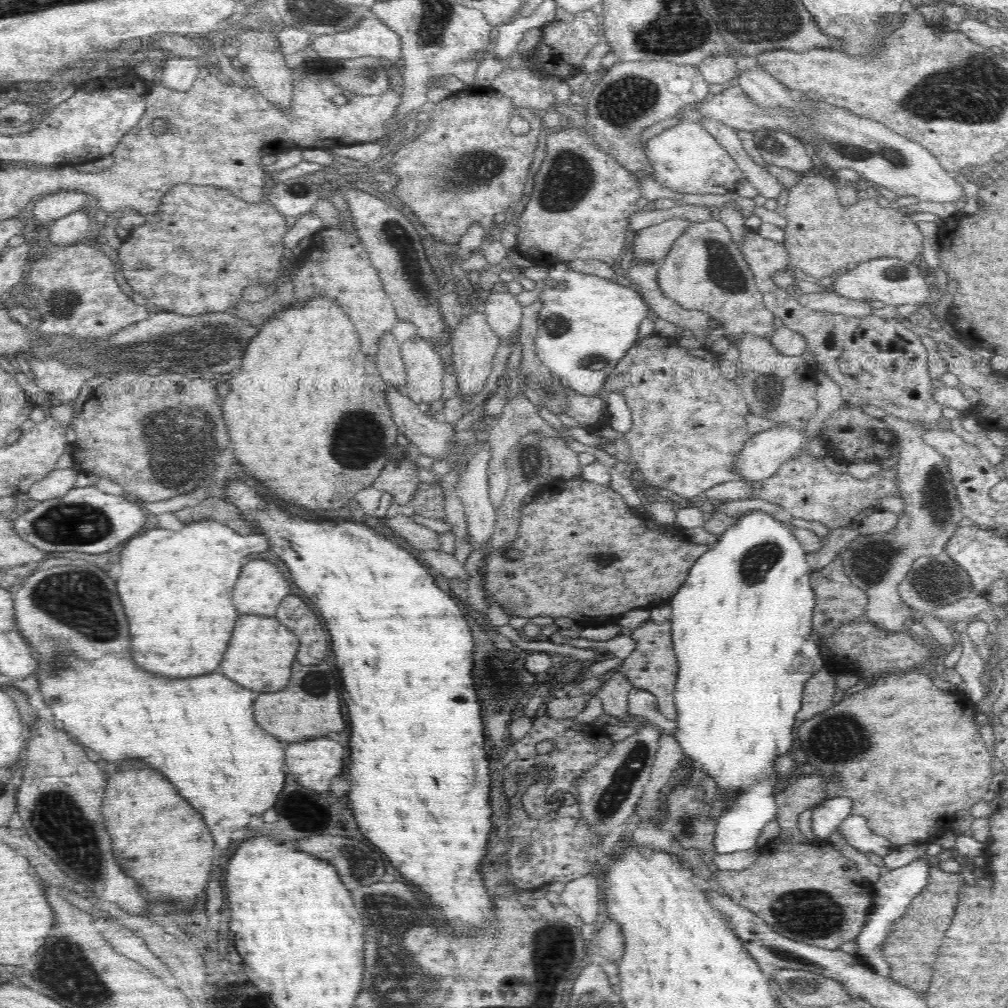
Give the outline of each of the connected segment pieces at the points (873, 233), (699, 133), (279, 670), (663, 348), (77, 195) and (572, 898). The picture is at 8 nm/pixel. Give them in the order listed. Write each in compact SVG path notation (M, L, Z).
M821 174L800 176L799 181L789 189L782 212L787 219L782 243L791 266L819 280L881 257L911 263L919 261L924 237L910 215L898 212L895 205L879 206L877 199L870 198L844 207L832 182L828 176Z
M686 122L664 130L646 142L644 151L654 169L654 178L676 192L721 195L734 191L734 184L744 179L735 159L699 122Z
M258 614L239 615L218 672L257 693L282 690L290 680L299 640L277 618Z
M651 334L638 339L627 350L603 384L605 392L619 392L630 407L632 428L624 432L623 440L630 445L635 468L642 472L650 485L672 491L684 499L697 497L724 482L749 482L735 472L735 461L744 443L751 437L744 419L749 413L749 406L743 390L734 382L724 380L716 363L714 354L705 349L674 346L666 337Z
M62 190L51 195L41 196L34 201L33 214L36 222L50 224L71 212L84 208L86 195L74 190Z
M588 874L568 882L560 894L560 902L570 906L584 924L595 923L598 916L598 902L601 895L601 881Z

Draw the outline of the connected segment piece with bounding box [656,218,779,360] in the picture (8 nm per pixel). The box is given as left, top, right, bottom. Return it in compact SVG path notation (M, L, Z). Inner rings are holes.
M710 218L688 226L659 263L656 281L668 299L684 309L702 310L715 324L724 325L724 334L730 340L726 350L728 360L739 358L738 337L745 334L768 337L779 324L763 303L762 293L742 250L733 242L727 226L719 220Z

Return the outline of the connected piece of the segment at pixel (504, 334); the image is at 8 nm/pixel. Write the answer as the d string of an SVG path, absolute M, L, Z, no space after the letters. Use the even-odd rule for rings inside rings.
M504 288L492 290L484 303L487 323L499 336L500 342L510 342L512 334L521 328L523 307L515 295Z

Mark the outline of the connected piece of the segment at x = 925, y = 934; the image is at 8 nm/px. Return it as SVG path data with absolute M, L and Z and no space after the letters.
M932 867L927 878L928 884L906 910L906 916L898 918L893 934L887 939L884 951L885 962L890 966L890 979L906 985L914 991L927 993L932 976L931 966L938 958L938 949L942 946L943 938L959 901L958 889L965 884L961 873L948 873Z

